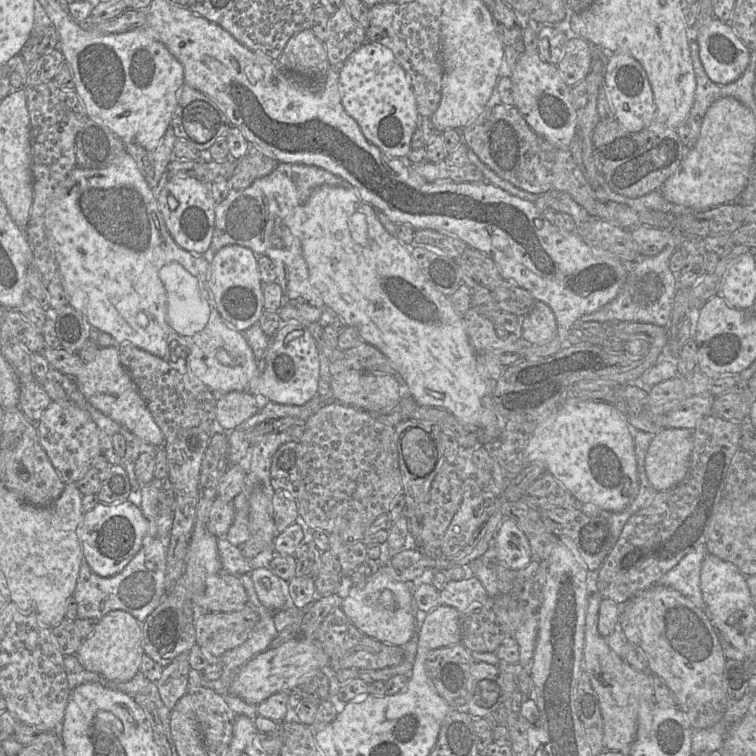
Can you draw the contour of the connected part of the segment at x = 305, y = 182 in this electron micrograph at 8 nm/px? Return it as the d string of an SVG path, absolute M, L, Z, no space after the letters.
M278 163L267 176L256 179L248 188L232 189L227 197L215 206L215 228L209 248L215 254L226 245L237 244L253 250L257 255L269 257L277 269L276 282L281 286L284 302L294 306L301 315L313 322L319 322L326 305L319 290L314 286L307 262L302 250L300 225L303 219L303 206L311 193L318 187L329 185L336 187L352 187L341 177L315 166L294 163Z

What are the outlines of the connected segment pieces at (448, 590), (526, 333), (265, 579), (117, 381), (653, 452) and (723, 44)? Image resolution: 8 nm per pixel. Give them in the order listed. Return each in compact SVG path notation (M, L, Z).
M475 575L460 581L449 580L440 591L440 603L454 607L461 615L482 607L488 598L485 587Z
M536 301L530 312L521 319L521 337L532 345L543 345L557 333L557 321L552 309Z
M258 568L251 578L259 601L272 613L280 611L289 600L288 582L279 578L270 568Z
M116 347L99 348L95 358L83 363L76 375L78 387L87 401L104 415L121 424L144 442L163 447L165 437L141 396L137 385L122 366Z
M665 428L653 436L645 455L645 471L657 492L669 490L684 479L692 447L692 431L687 429Z
M714 18L696 28L700 59L708 77L717 84L737 80L750 61L750 49L731 24Z

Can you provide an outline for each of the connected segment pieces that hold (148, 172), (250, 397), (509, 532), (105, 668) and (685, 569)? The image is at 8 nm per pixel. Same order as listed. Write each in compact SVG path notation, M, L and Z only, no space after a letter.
M168 126L156 149L149 151L136 142L125 143L127 153L134 159L149 187L155 189L174 158L176 142L173 127Z
M249 391L219 394L216 405L217 428L232 431L259 410L255 396Z
M504 518L493 546L493 557L507 568L518 571L531 561L531 549L525 533L510 518Z
M114 610L98 621L94 632L83 640L75 654L85 669L101 674L111 681L126 682L140 671L145 654L142 642L142 624L129 612Z
M705 546L694 548L676 566L665 573L657 585L663 585L678 591L697 607L706 610L700 589L700 573L702 562L707 554Z

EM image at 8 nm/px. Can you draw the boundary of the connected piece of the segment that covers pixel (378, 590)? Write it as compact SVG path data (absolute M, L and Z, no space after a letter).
M390 565L380 567L363 588L351 587L340 608L362 633L387 644L405 645L416 631L410 584L398 579Z

